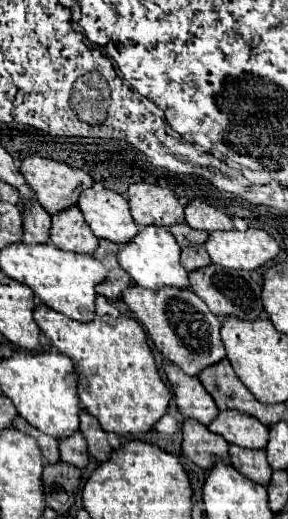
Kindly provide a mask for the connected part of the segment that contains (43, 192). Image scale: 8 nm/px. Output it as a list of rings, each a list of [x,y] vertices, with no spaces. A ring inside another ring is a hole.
[[[38,155],[26,157],[22,161],[20,173],[24,175],[26,183],[34,189],[38,203],[50,215],[78,205],[82,189],[88,189],[94,183],[88,173]]]

